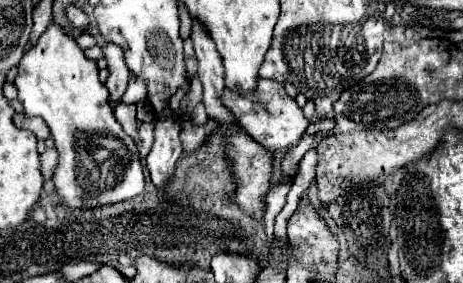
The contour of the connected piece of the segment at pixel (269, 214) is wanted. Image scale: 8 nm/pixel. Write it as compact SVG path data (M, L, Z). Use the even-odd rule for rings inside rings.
M286 179L282 185L272 189L268 192L266 198L267 210L264 216L266 221L266 235L270 237L270 241L274 240L274 222L278 213L282 210L286 203L286 197L291 189L292 182L289 179Z

